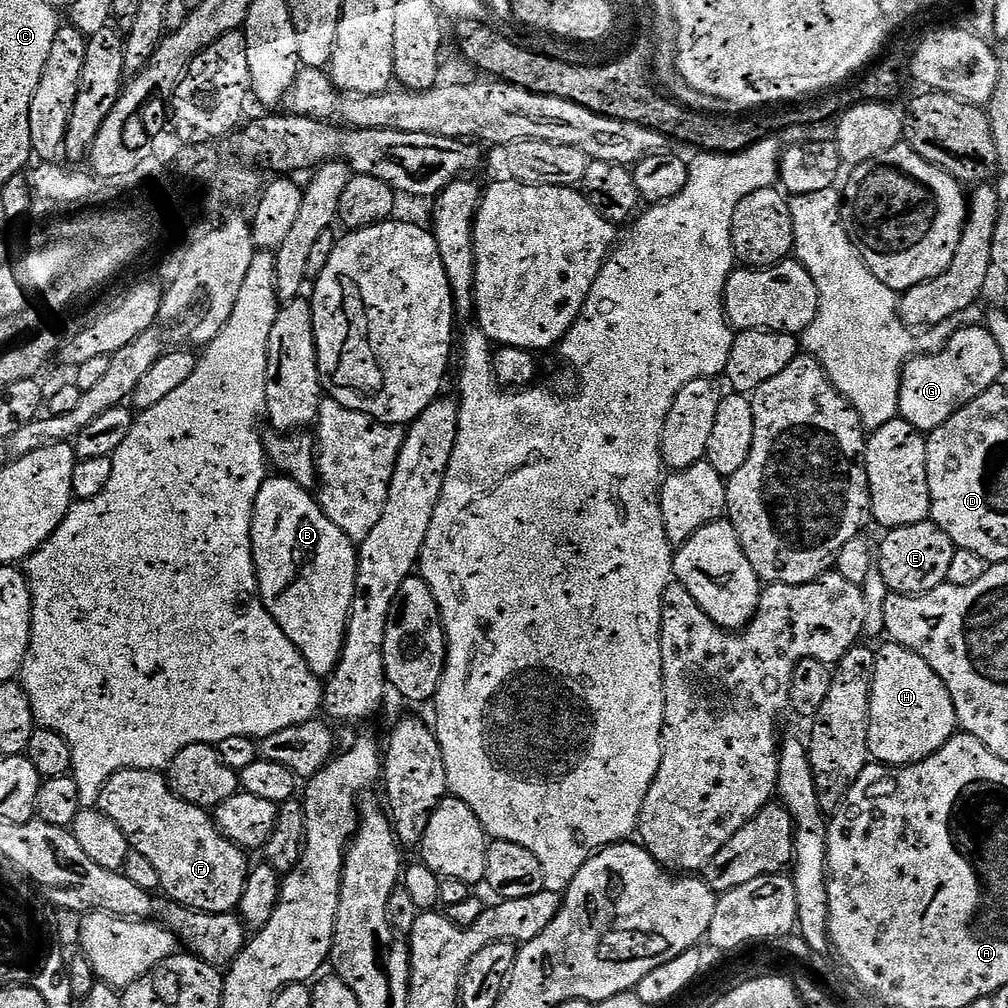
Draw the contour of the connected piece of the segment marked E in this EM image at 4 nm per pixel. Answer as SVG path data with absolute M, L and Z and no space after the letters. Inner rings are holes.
M925 522L889 528L883 535L884 541L878 544L878 567L882 570L882 578L886 578L889 593L921 596L947 581L957 547L936 524Z

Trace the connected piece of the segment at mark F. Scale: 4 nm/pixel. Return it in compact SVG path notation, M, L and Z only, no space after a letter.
M127 768L114 774L102 790L98 808L115 822L122 834L126 834L131 851L150 858L150 863L158 869L160 892L167 899L184 908L194 908L197 912L236 912L239 909L250 871L250 863L244 857L247 856L245 849L221 834L209 809L199 808L197 804L177 796L163 771Z

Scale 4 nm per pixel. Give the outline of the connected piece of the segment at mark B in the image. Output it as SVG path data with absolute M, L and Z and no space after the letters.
M283 474L277 475L275 478L277 480L265 479L264 484L258 490L258 498L254 502L254 514L252 515L252 557L256 567L256 581L260 587L260 597L264 603L264 608L270 610L274 622L278 622L278 626L282 626L286 638L290 638L290 642L294 642L294 646L302 654L302 658L306 658L306 666L310 666L310 670L316 676L327 678L338 666L340 655L344 649L344 635L348 629L348 616L352 612L352 603L356 593L358 548L345 532L338 530L338 526L334 526L334 522L330 522L330 518L326 518L326 514L320 509L317 497L309 489L303 488L301 484L288 479Z

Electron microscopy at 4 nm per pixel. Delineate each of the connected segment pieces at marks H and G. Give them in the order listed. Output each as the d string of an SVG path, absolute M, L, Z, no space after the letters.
M891 642L879 645L876 654L868 723L868 755L875 763L889 766L914 764L917 760L926 759L939 750L958 728L954 702L942 678L934 674L934 670L921 656L914 654L909 648L903 648L901 644Z
M987 327L958 328L951 333L953 336L945 342L944 348L932 352L929 356L917 354L904 365L904 373L900 379L900 415L899 419L910 422L910 426L917 428L919 432L929 433L946 418L953 416L962 406L974 402L978 394L990 390L999 376L1006 371L1006 361L1002 358L1002 350L998 350L998 342L994 342L994 334L990 334Z

